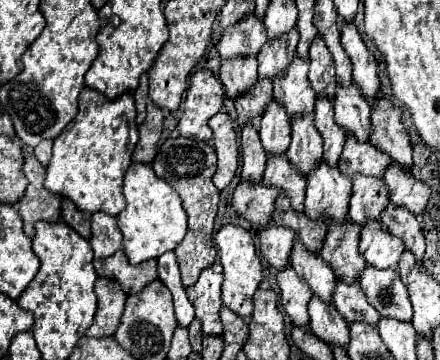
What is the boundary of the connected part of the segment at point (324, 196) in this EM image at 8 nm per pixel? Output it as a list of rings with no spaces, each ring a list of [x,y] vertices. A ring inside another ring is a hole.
[[[322,161],[308,173],[306,181],[304,211],[308,217],[332,217],[340,223],[348,219],[348,195],[352,193],[352,181],[348,175]]]

